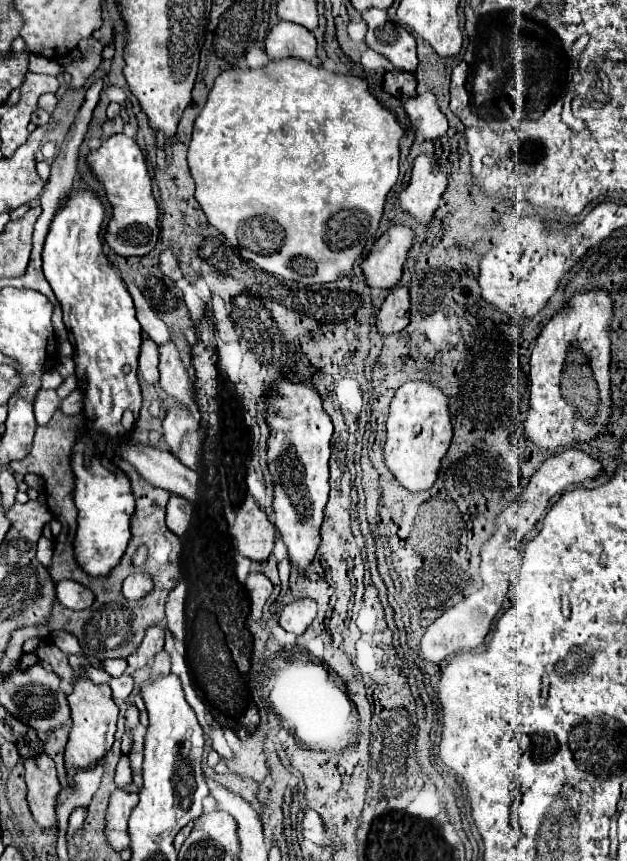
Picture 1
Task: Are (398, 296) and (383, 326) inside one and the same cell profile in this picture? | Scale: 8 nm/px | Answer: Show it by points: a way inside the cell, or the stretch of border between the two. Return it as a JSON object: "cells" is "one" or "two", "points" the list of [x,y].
{"cells":"one","points":[[392,312]]}

